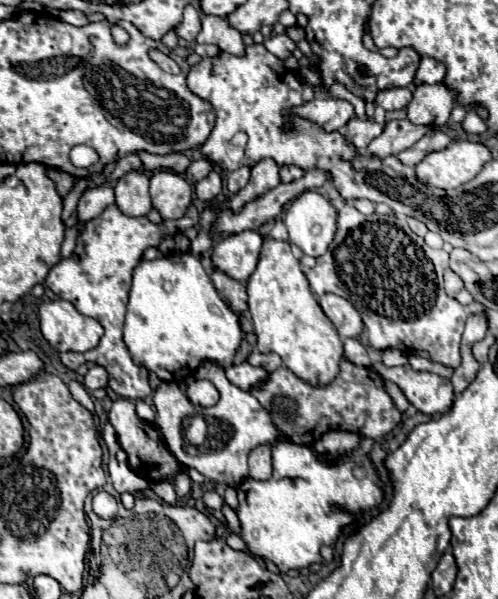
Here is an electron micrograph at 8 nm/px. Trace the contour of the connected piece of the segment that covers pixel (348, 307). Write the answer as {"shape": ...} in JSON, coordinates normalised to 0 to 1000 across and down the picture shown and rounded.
{"shape":[[[655,489],[639,499],[647,519],[655,529],[671,539],[683,563],[719,563],[731,549],[731,539],[723,533],[723,523],[707,513],[707,506],[691,496]]]}

